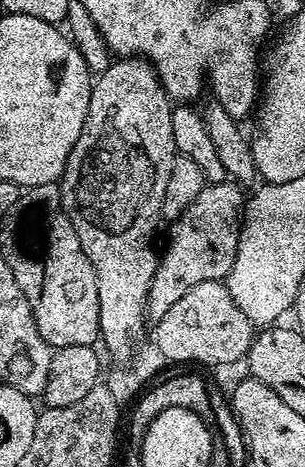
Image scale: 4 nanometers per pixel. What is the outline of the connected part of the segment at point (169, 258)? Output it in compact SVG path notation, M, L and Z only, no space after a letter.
M233 181L211 183L200 193L189 209L177 216L178 220L170 227L170 236L166 239L166 252L160 255L154 280L150 283L150 301L148 311L155 320L160 320L200 281L222 281L232 269L238 234L242 231L242 220L246 217L248 195L239 184Z

